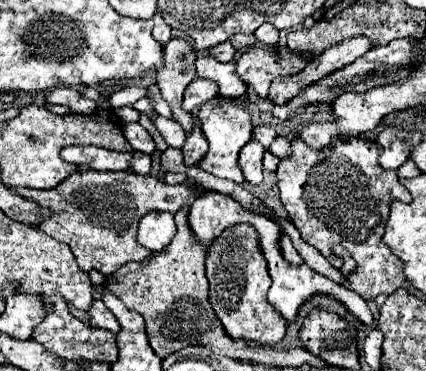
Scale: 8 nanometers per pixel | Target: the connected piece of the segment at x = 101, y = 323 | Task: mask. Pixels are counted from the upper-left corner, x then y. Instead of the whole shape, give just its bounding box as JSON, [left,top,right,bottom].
[73,300,119,332]

